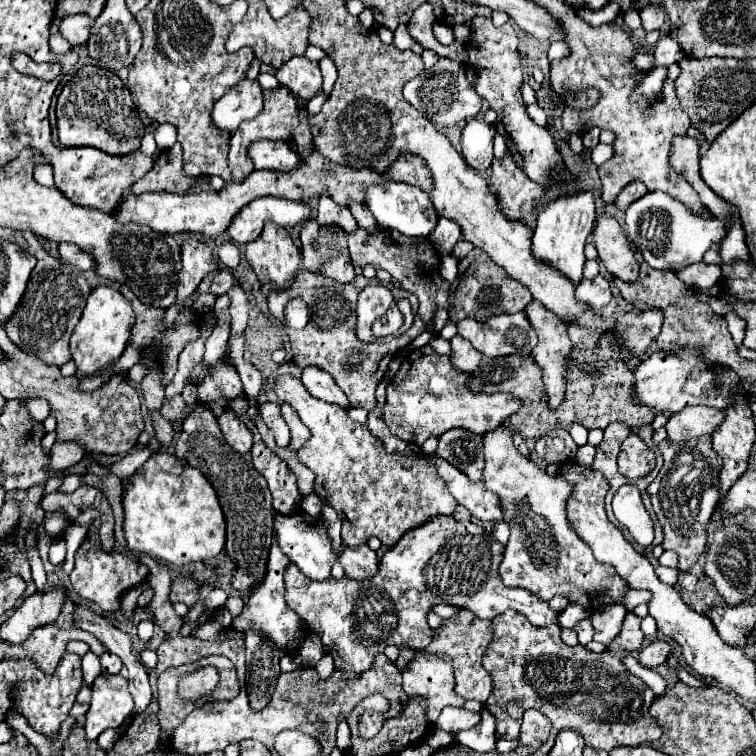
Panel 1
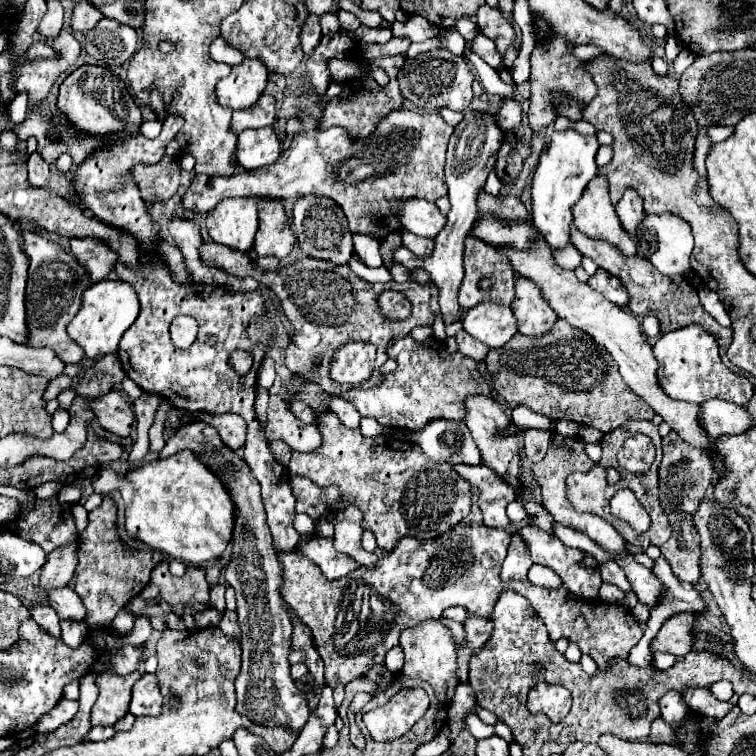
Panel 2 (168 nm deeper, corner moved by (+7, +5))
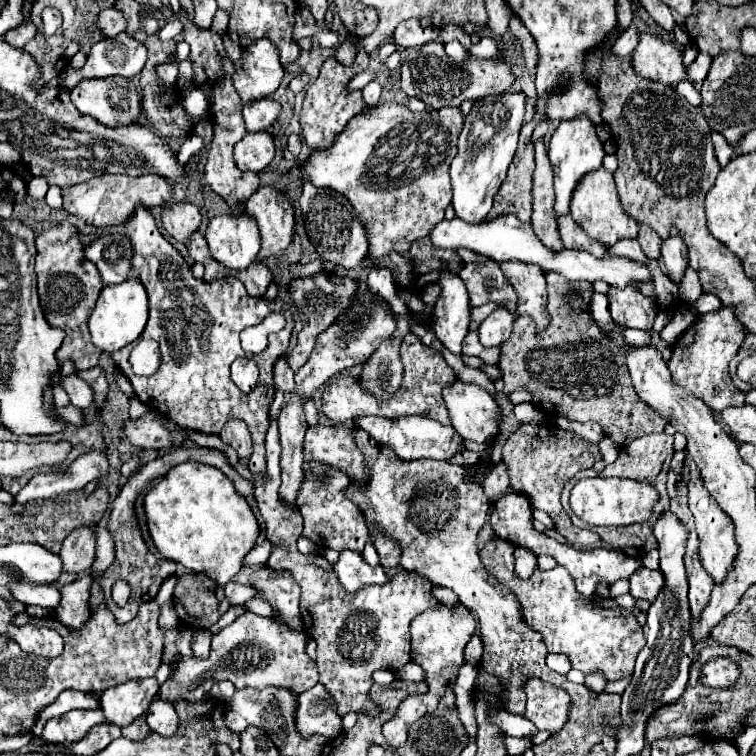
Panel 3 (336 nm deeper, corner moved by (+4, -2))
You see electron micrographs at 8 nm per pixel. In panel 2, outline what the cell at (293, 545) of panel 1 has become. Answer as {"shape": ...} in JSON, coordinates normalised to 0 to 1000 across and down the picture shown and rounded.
{"shape":[[[419,709],[398,712],[393,725],[401,735],[411,738],[435,767],[448,767],[448,765],[459,762],[462,757],[467,757],[470,751],[475,751],[475,746],[470,746],[470,741],[464,741],[462,735],[454,735],[454,730],[443,728],[440,712],[419,712]]]}

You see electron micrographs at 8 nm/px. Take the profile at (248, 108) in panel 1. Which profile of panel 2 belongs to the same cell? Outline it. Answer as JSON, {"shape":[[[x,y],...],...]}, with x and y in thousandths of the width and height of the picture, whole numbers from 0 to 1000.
{"shape":[[[324,77],[306,90],[306,98],[287,111],[287,132],[306,146],[335,140],[353,114],[356,93],[345,79]]]}

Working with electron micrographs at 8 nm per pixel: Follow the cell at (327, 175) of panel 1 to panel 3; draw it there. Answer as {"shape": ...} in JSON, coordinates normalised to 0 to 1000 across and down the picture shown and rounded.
{"shape":[[[513,134],[489,144],[484,152],[479,149],[466,155],[434,197],[413,200],[413,205],[397,213],[392,224],[381,224],[378,229],[373,229],[373,234],[368,237],[368,250],[386,253],[410,239],[415,247],[434,247],[455,258],[468,274],[474,292],[484,303],[489,345],[503,345],[516,332],[540,332],[545,319],[563,313],[569,308],[569,300],[587,290],[587,276],[598,266],[593,218],[595,210],[601,210],[611,163],[611,149],[601,142],[587,142],[574,149],[548,149],[534,139]]]}

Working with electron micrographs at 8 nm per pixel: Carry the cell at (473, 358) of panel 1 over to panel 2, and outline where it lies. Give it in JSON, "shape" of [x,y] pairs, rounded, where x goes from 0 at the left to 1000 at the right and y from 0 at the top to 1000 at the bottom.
{"shape":[[[607,439],[604,444],[604,455],[607,455],[607,466],[612,468],[612,471],[620,471],[620,474],[626,474],[628,479],[639,479],[642,476],[642,471],[644,471],[644,455],[639,455],[639,452],[634,452],[634,450],[628,450],[626,444],[620,444],[618,439]]]}

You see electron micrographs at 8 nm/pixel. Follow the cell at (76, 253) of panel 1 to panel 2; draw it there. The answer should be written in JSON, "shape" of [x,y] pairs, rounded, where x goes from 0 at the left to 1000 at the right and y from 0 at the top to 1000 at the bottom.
{"shape":[[[94,315],[94,333],[97,339],[118,357],[126,373],[144,365],[149,352],[155,349],[155,333],[147,333],[136,317],[126,315]]]}

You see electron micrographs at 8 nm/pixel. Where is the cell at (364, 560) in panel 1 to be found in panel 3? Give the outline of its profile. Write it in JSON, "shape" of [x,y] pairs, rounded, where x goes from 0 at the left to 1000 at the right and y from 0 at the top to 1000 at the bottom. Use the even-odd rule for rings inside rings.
{"shape":[[[405,612],[405,634],[397,642],[392,668],[399,676],[402,684],[402,710],[410,710],[423,724],[437,724],[442,729],[466,726],[476,731],[489,713],[489,702],[484,697],[484,689],[479,687],[479,679],[474,671],[455,657],[458,639],[463,639],[460,628],[447,626],[442,618],[431,618],[426,612]],[[431,628],[434,636],[423,639],[421,631]]]}

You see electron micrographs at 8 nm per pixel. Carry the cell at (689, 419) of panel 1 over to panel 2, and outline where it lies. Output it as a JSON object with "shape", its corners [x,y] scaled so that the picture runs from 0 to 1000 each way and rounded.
{"shape":[[[959,529],[933,532],[925,553],[943,582],[951,577],[972,577],[999,563],[999,556],[993,556],[993,548],[985,542],[985,537],[972,537]]]}

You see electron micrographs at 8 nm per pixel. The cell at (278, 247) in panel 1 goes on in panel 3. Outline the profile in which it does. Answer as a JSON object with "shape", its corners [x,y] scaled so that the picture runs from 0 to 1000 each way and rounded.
{"shape":[[[357,245],[344,247],[325,266],[325,282],[336,287],[344,300],[347,329],[341,345],[373,337],[389,313],[389,276],[381,261]]]}

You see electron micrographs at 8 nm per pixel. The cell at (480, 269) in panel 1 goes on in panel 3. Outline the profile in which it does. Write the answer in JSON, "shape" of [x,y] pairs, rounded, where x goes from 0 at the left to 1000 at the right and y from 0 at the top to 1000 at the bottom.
{"shape":[[[640,345],[640,348],[616,348],[608,358],[608,366],[614,369],[619,388],[622,388],[622,403],[632,406],[640,401],[683,401],[683,385],[669,372],[661,348]]]}

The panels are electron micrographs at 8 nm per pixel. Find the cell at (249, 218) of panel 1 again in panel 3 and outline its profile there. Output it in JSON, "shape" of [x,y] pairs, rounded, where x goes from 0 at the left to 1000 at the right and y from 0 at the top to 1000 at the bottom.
{"shape":[[[325,282],[283,287],[272,319],[280,340],[304,356],[325,356],[344,335],[344,303]]]}

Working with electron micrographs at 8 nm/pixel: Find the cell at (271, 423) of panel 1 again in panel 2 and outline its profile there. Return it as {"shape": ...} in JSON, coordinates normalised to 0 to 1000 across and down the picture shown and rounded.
{"shape":[[[372,524],[356,526],[353,540],[353,582],[374,582],[390,598],[417,598],[425,587],[425,571],[417,561],[401,561],[380,545]]]}

